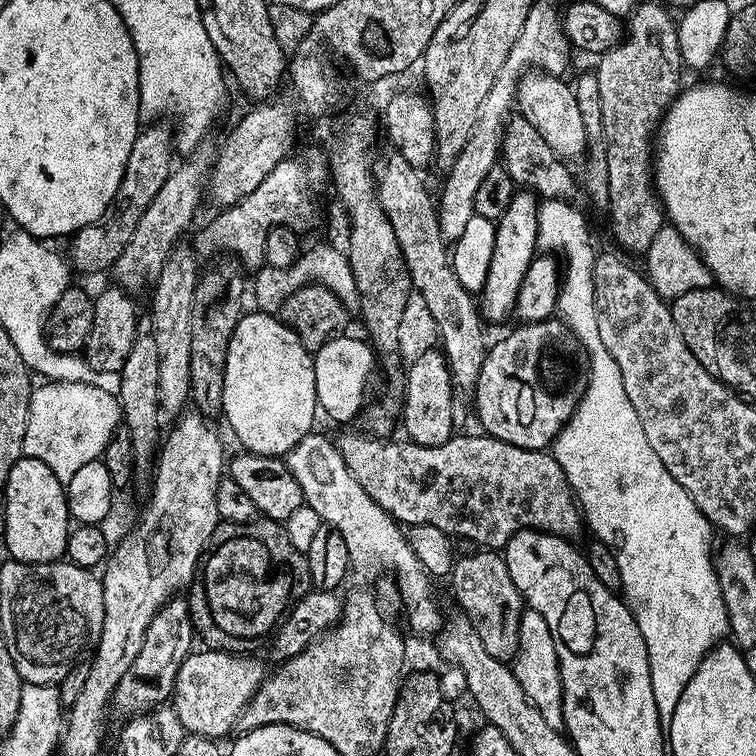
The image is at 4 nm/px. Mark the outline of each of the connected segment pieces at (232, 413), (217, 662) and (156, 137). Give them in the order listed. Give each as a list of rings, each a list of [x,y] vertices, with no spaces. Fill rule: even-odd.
[[[259,310],[241,315],[238,326],[230,338],[226,358],[226,378],[224,379],[223,419],[228,419],[234,435],[240,439],[241,449],[253,456],[287,457],[288,452],[302,438],[313,431],[318,415],[315,396],[313,357],[303,348],[298,334],[275,315]]]
[[[223,649],[194,650],[183,660],[175,678],[172,707],[189,735],[220,740],[239,723],[250,698],[260,689],[266,669],[256,658]]]
[[[152,122],[136,136],[134,146],[130,150],[130,158],[126,162],[126,170],[122,174],[122,182],[108,203],[108,209],[100,219],[75,233],[76,249],[70,256],[73,269],[80,272],[100,272],[111,269],[116,260],[126,250],[126,242],[130,242],[130,234],[134,234],[134,226],[138,226],[138,218],[146,214],[146,206],[154,202],[154,194],[162,190],[162,182],[166,182],[168,173],[173,171],[172,156],[174,157],[174,132],[167,123]]]

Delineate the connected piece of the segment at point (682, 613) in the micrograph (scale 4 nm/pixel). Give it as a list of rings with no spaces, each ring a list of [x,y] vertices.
[[[544,200],[539,205],[537,214],[539,243],[548,248],[560,244],[568,259],[568,265],[564,264],[562,268],[562,287],[557,298],[556,312],[576,337],[579,347],[592,355],[592,364],[590,360],[586,372],[584,397],[568,419],[568,425],[556,435],[550,452],[556,457],[558,466],[562,466],[564,477],[576,495],[587,531],[592,531],[612,551],[612,556],[616,559],[616,572],[620,575],[621,582],[628,584],[623,595],[634,609],[638,630],[642,630],[642,638],[648,647],[654,704],[658,706],[660,723],[667,726],[678,707],[678,698],[682,698],[682,690],[686,690],[690,678],[699,670],[701,660],[717,643],[715,640],[719,636],[727,637],[730,632],[722,590],[716,577],[714,547],[712,548],[714,529],[698,510],[690,494],[686,494],[686,490],[682,490],[682,486],[674,482],[674,474],[670,474],[670,470],[662,466],[662,458],[654,454],[650,442],[646,442],[646,430],[642,430],[642,422],[638,422],[638,414],[634,411],[634,406],[630,406],[630,398],[626,398],[626,386],[622,386],[618,362],[614,362],[606,346],[602,346],[602,334],[598,334],[596,287],[592,281],[592,266],[598,252],[597,249],[592,249],[592,240],[588,237],[583,214],[574,209],[576,208],[571,203],[564,200]]]

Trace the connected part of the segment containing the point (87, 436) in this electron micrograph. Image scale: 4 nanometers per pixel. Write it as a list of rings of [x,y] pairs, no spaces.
[[[54,380],[33,387],[30,418],[26,422],[24,456],[38,458],[54,470],[54,478],[67,486],[82,466],[104,456],[116,427],[121,427],[120,401],[115,392],[107,392],[93,384]]]

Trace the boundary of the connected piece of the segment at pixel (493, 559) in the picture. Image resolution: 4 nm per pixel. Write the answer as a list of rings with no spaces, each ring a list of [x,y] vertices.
[[[472,550],[469,556],[462,555],[455,561],[450,573],[452,592],[460,603],[459,611],[474,626],[482,646],[486,646],[490,658],[511,662],[516,658],[520,641],[520,615],[526,607],[510,570],[506,570],[503,555],[496,550]]]

